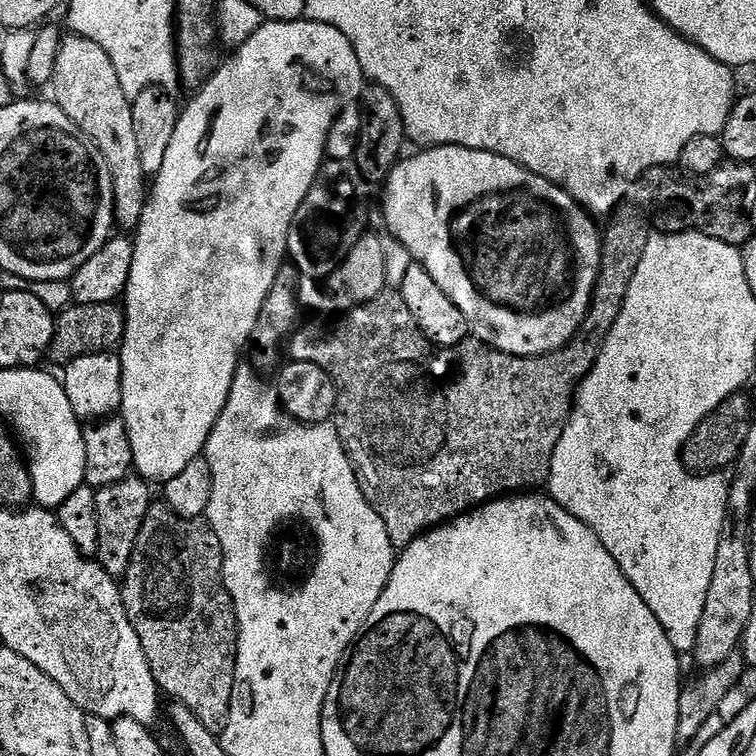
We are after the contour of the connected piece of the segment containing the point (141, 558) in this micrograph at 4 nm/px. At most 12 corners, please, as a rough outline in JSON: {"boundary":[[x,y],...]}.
{"boundary":[[153,503],[122,584],[161,691],[220,736],[237,612],[218,534]]}

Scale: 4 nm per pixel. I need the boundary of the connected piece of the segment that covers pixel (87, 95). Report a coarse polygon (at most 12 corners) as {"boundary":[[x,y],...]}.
{"boundary":[[65,35],[54,103],[110,166],[115,227],[135,233],[150,177],[110,54]]}

